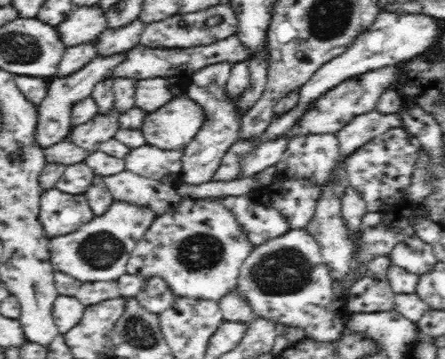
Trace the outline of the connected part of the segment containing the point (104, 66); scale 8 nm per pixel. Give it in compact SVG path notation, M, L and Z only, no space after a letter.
M119 53L116 55L106 56L103 58L93 58L85 67L75 71L73 75L67 77L52 78L48 82L48 92L44 97L44 101L38 106L39 109L39 123L35 128L35 141L39 147L47 149L55 143L59 143L64 139L70 130L71 124L71 111L73 105L79 103L82 99L89 97L92 94L93 88L101 80L105 79L106 75L119 63L122 62L127 53Z

